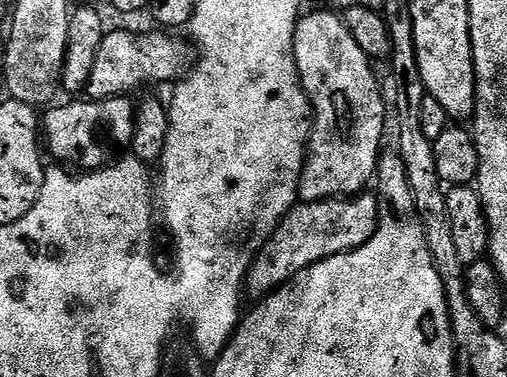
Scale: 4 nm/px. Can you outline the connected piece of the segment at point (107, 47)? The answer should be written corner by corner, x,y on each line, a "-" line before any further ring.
126,29
107,32
100,43
100,51
96,51
96,63
92,63
92,75
88,75
85,96
92,101
126,97
145,81
174,83
185,77
192,65
191,46
185,40
182,42
178,35
166,31
154,32
158,33
129,33

